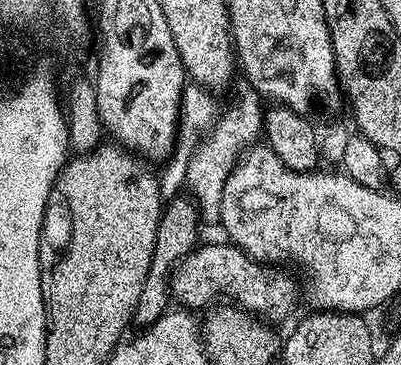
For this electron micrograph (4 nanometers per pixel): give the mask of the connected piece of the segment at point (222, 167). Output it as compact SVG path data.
M239 79L236 83L238 100L230 110L230 120L219 119L213 128L196 145L187 168L185 187L195 202L199 217L206 223L219 218L224 208L223 192L232 168L241 157L243 148L263 135L264 108L262 97L249 81Z

